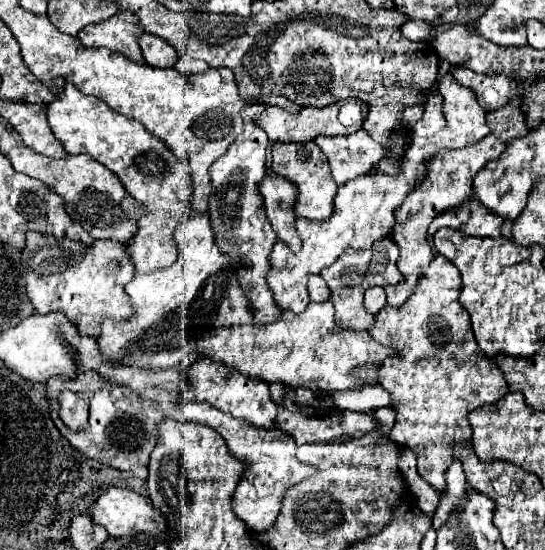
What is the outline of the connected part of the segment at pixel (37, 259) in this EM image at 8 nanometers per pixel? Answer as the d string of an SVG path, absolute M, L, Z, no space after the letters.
M27 233L27 245L21 255L27 295L37 313L63 311L81 335L97 337L105 319L121 321L133 315L125 285L133 279L135 267L129 259L129 247L111 239L83 245L73 239L55 239L41 233Z

